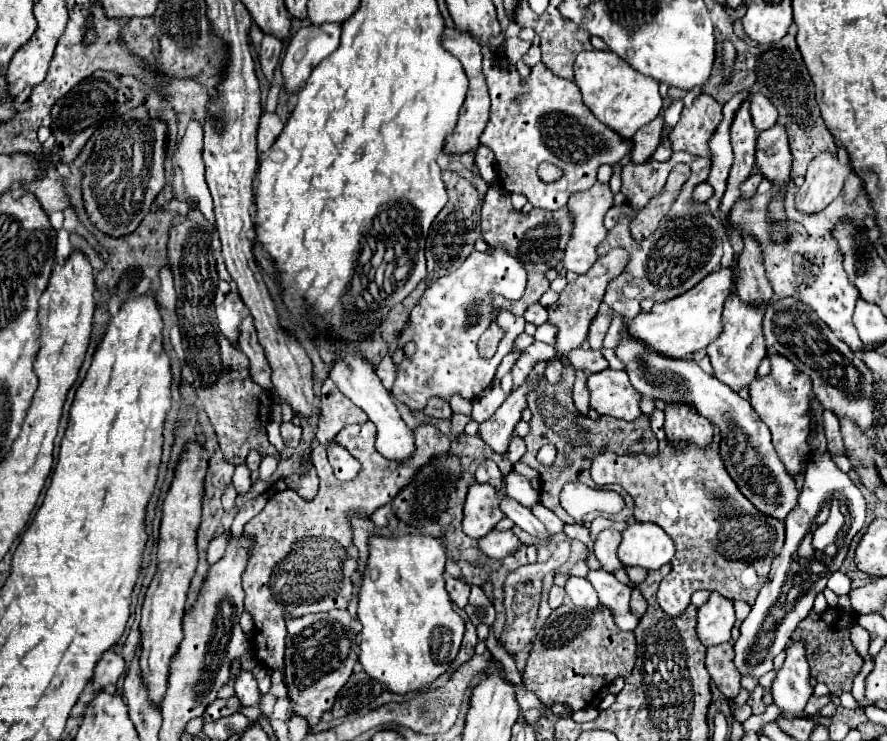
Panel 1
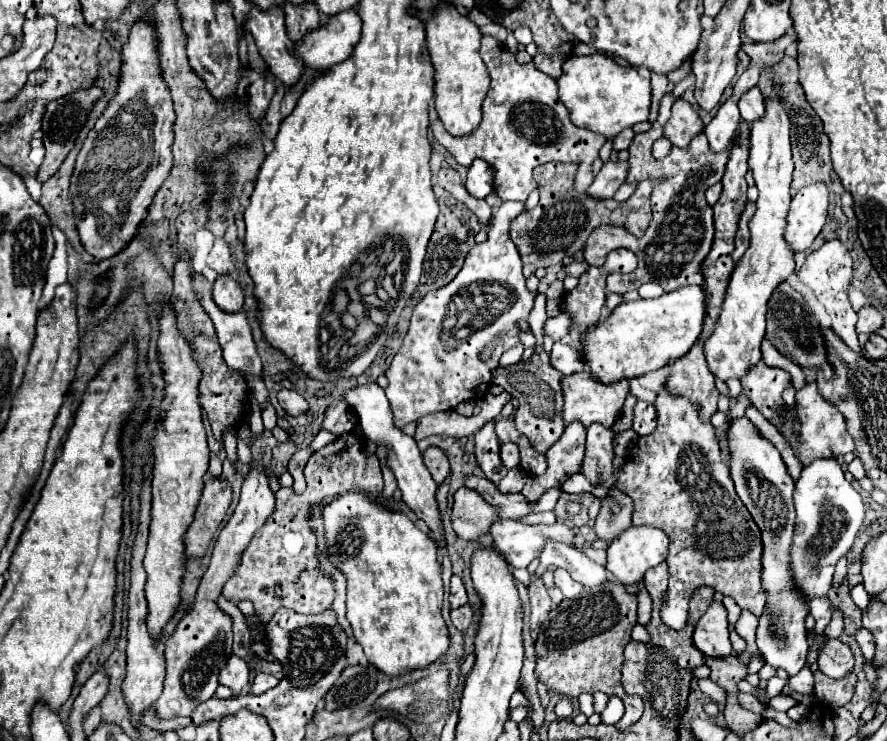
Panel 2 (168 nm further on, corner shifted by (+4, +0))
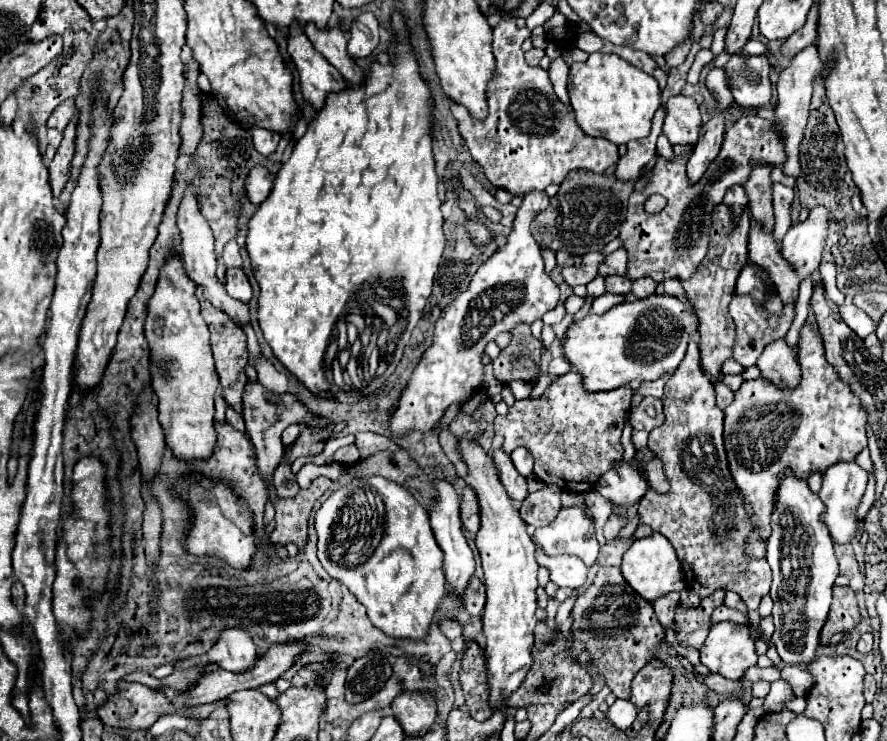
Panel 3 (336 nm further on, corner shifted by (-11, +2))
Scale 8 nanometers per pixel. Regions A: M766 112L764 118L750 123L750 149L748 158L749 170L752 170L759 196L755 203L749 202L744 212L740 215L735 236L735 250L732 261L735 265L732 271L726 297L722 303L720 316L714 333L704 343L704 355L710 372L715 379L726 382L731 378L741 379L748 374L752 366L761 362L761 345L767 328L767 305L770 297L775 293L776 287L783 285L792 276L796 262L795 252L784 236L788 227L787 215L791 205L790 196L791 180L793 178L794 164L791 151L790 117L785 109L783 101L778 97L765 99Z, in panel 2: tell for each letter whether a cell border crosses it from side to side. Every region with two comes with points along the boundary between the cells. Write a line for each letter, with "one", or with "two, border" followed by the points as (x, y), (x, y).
A: two, border (755, 203), (754, 212), (748, 223), (749, 246), (735, 265)

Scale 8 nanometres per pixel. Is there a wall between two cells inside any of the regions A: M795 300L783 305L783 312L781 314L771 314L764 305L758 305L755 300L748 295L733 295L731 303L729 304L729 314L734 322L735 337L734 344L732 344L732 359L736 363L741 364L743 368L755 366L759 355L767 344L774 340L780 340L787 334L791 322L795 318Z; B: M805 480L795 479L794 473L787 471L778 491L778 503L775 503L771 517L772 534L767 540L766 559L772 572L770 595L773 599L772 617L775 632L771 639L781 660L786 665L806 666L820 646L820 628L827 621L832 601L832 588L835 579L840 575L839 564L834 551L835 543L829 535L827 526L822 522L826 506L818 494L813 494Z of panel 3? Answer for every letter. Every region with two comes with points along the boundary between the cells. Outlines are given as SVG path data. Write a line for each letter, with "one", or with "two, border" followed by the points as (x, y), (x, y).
A: one
B: one

